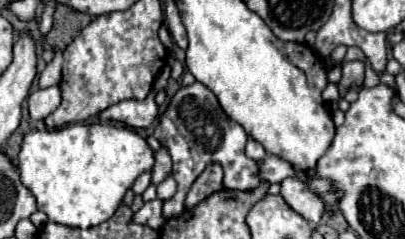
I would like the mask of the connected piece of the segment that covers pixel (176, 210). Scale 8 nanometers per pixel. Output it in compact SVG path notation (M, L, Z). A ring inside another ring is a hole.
M193 83L189 87L181 87L173 97L167 107L167 111L159 117L159 123L153 133L167 149L173 159L173 179L177 181L177 193L163 203L163 217L179 217L185 211L185 195L193 181L199 177L199 173L209 165L209 163L219 163L225 171L223 185L227 189L255 189L259 181L259 165L257 161L251 161L245 155L245 143L247 143L247 133L245 129L231 121L217 97L201 83Z

